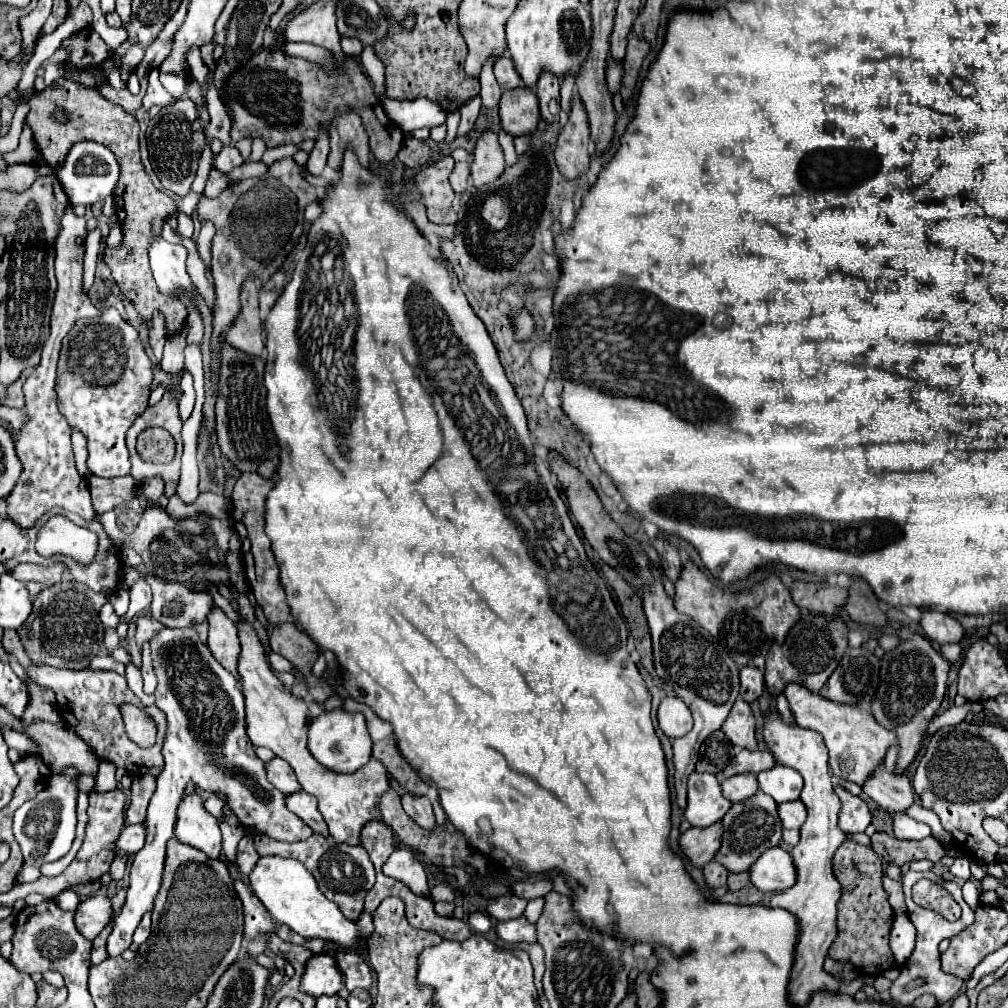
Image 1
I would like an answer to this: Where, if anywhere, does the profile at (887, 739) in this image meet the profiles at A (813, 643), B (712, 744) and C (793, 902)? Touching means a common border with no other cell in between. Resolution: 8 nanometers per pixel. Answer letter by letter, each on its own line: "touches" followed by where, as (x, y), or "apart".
A: touches (800, 685)
B: apart
C: touches (823, 741)

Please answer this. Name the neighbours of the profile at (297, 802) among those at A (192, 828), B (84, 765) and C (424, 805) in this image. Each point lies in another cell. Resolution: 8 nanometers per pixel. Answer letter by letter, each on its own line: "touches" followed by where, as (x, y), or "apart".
A: apart
B: apart
C: apart

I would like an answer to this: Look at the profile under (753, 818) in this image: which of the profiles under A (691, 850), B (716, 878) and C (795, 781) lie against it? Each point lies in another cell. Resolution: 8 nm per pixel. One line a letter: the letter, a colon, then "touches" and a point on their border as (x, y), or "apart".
A: touches (721, 839)
B: touches (722, 865)
C: touches (768, 795)

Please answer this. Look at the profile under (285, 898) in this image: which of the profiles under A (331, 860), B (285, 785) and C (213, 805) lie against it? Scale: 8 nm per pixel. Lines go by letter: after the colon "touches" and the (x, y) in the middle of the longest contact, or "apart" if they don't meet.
A: touches (317, 884)
B: apart
C: apart

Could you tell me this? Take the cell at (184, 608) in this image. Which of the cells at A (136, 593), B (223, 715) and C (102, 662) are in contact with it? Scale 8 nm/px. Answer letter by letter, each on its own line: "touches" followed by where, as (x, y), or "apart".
A: touches (149, 587)
B: touches (180, 628)
C: apart

